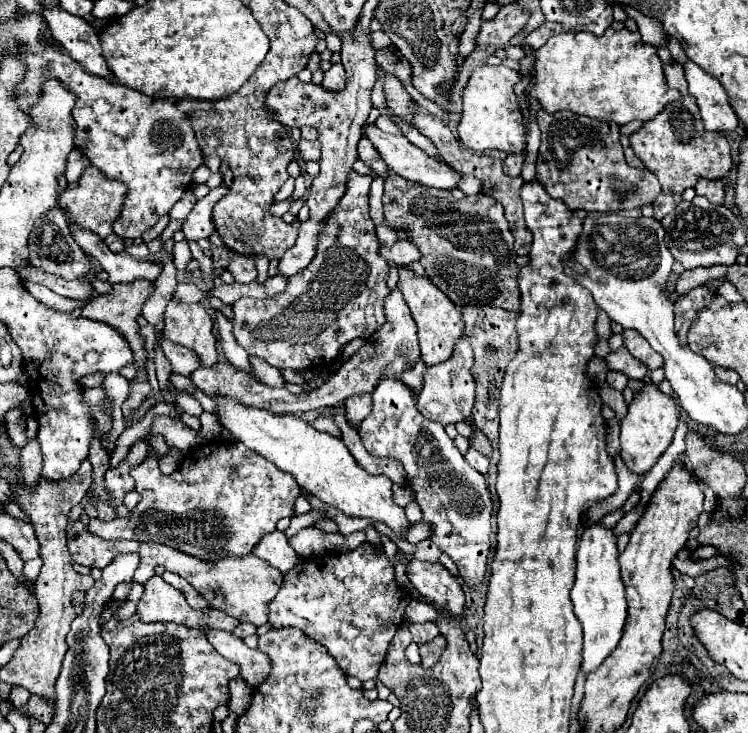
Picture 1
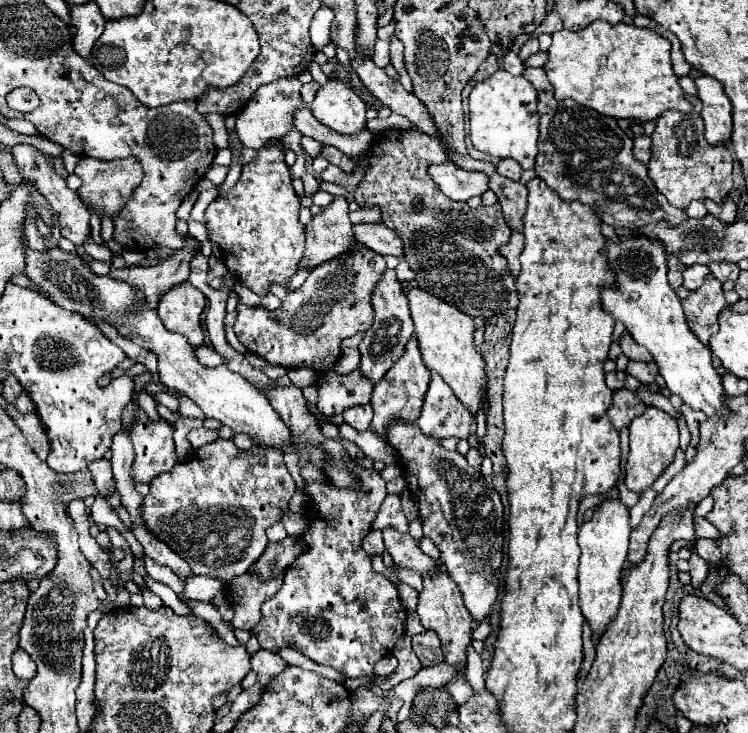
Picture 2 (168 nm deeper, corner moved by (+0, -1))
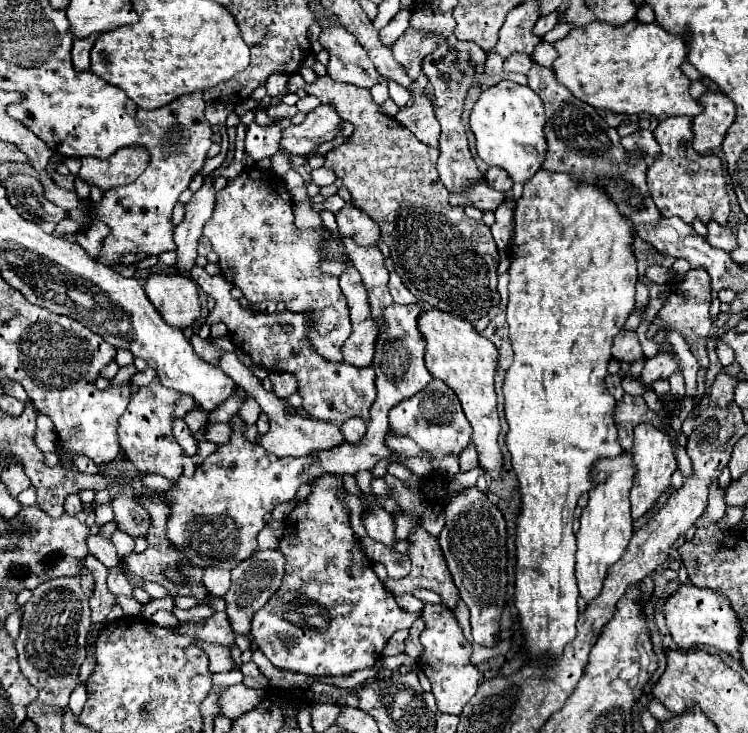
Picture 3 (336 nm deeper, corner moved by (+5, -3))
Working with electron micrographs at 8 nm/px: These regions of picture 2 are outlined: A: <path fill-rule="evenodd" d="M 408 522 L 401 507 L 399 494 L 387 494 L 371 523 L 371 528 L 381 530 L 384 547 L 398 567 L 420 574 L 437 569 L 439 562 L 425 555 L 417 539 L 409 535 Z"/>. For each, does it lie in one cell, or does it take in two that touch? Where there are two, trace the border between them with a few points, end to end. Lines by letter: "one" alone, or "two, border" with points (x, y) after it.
A: two, border (381, 530), (385, 527), (392, 527), (400, 532), (407, 532)

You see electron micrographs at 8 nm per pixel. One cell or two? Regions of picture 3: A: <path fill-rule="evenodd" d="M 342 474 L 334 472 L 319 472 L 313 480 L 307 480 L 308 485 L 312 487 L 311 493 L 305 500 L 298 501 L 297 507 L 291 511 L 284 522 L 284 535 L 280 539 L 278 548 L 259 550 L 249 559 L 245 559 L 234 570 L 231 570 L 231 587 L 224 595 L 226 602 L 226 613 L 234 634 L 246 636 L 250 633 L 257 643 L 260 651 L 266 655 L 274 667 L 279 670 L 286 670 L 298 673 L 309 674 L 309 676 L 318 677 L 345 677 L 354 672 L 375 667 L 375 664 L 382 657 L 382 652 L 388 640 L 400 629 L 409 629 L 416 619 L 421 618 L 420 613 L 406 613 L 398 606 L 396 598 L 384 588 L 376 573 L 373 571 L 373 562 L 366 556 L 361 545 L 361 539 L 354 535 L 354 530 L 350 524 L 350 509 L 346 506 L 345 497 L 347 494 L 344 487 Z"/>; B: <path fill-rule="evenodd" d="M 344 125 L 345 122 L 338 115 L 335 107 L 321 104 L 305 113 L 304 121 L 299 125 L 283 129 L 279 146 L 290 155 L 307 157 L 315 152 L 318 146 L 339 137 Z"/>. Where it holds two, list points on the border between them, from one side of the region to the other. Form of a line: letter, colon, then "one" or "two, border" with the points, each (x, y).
A: two, border (277, 548), (285, 559), (283, 577), (271, 597), (251, 617), (249, 632)
B: one

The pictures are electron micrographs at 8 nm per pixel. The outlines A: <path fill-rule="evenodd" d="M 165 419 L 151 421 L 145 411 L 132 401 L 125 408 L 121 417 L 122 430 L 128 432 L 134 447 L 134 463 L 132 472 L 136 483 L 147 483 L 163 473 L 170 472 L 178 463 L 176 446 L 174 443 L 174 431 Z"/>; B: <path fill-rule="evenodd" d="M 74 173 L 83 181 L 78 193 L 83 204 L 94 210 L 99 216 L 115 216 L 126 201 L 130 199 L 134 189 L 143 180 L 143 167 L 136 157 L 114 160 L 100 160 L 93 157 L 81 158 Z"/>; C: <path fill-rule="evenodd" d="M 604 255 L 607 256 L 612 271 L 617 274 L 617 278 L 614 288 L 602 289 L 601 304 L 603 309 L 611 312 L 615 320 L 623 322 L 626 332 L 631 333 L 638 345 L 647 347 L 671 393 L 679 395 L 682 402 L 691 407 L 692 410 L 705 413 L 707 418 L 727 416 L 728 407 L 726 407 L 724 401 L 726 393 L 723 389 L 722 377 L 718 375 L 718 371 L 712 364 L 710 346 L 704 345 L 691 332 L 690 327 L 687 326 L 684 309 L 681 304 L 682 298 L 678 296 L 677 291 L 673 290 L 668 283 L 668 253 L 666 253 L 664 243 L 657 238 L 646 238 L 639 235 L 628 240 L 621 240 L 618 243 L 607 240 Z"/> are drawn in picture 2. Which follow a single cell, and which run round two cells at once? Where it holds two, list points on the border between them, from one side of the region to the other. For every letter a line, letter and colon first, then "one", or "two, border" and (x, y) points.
A: one
B: one
C: one

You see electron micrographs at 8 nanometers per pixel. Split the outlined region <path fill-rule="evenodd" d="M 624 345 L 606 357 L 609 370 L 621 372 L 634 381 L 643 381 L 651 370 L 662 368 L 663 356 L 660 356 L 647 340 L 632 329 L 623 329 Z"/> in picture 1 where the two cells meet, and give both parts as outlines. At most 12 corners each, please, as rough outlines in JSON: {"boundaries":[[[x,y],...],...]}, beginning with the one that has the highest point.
{"boundaries":[[[623,329],[624,346],[649,371],[662,368],[660,356],[632,329]],[[624,345],[606,357],[609,370],[643,381],[650,372]]]}

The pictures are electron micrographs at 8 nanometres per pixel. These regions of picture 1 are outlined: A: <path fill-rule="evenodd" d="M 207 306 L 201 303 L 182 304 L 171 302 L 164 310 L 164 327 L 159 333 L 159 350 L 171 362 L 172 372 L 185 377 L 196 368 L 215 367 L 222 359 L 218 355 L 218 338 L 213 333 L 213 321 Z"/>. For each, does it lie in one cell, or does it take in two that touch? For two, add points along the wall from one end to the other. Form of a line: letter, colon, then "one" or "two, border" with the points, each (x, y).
A: two, border (161, 332), (171, 341), (188, 347), (195, 354), (200, 366)

